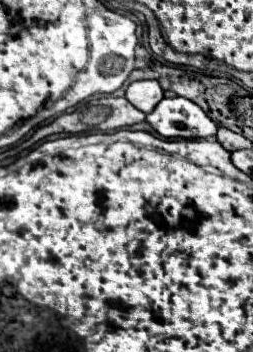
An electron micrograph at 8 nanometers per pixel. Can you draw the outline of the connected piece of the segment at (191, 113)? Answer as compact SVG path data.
M185 97L163 99L155 111L147 115L147 121L167 139L203 139L217 135L217 123Z

